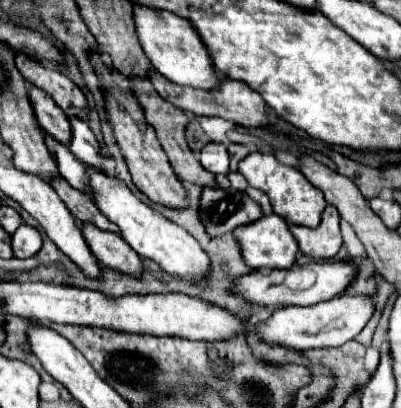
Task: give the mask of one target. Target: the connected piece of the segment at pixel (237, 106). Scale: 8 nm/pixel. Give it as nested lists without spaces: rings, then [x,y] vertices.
[[[153,72],[151,74],[151,84],[155,86],[155,92],[163,100],[167,100],[173,106],[179,106],[183,110],[189,110],[195,116],[219,116],[227,122],[233,122],[235,126],[245,126],[245,128],[263,128],[263,126],[271,124],[269,122],[269,112],[267,112],[267,102],[263,102],[263,98],[255,90],[245,86],[243,82],[223,78],[219,90],[207,92],[207,90],[189,88],[189,86],[177,86],[177,84],[169,82],[167,78],[163,78],[159,72]]]

